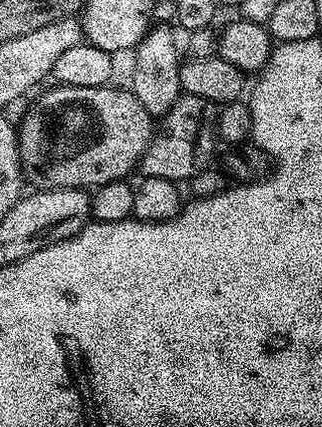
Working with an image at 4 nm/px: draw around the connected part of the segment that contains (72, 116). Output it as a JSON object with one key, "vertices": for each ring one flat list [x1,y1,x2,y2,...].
{"vertices":[[54,85,51,86,51,91,46,91,42,95,42,115,38,111,34,111,31,113,30,116,27,117,26,120,23,121,22,127,21,123,20,126,17,128,18,132,18,152,20,153,20,161,22,162,22,169,27,180,30,179,34,182,33,186,38,189,49,189,51,187,80,187,83,189,95,189,98,187,102,187,104,185,108,185,109,182,120,182,122,180,129,180,131,178,130,174,137,172,139,170,139,163,142,160,142,155,145,154,149,147,150,141,156,134,156,123,152,116,148,113,148,109,144,109,144,105,140,105,140,101,137,100,137,97,133,94,130,89,124,89,121,91,120,88,114,87,115,85,107,85,105,87,93,87,92,89,76,89,75,87,63,87,61,85]]}

